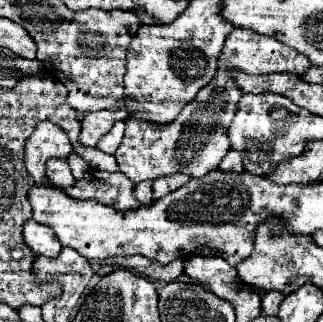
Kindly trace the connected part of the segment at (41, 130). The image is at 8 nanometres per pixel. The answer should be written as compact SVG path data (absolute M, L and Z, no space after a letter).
M40 122L26 142L26 170L38 184L44 180L44 164L48 158L66 158L72 144L64 130L52 122Z

